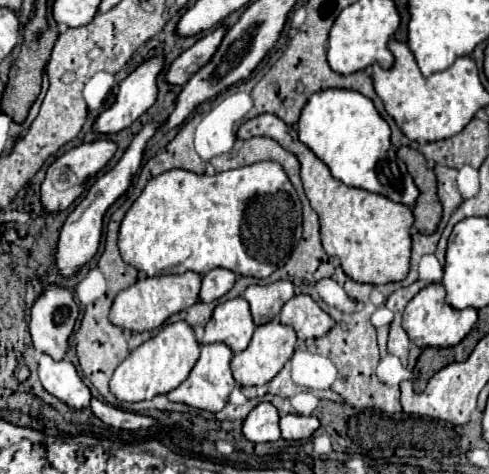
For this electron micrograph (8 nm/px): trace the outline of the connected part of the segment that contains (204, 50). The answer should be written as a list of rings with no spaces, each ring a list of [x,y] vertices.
[[[218,27],[216,31],[204,35],[198,39],[188,51],[184,51],[168,69],[166,81],[172,85],[184,85],[196,71],[200,71],[216,53],[218,45],[222,43],[222,37],[226,33],[226,27]]]

